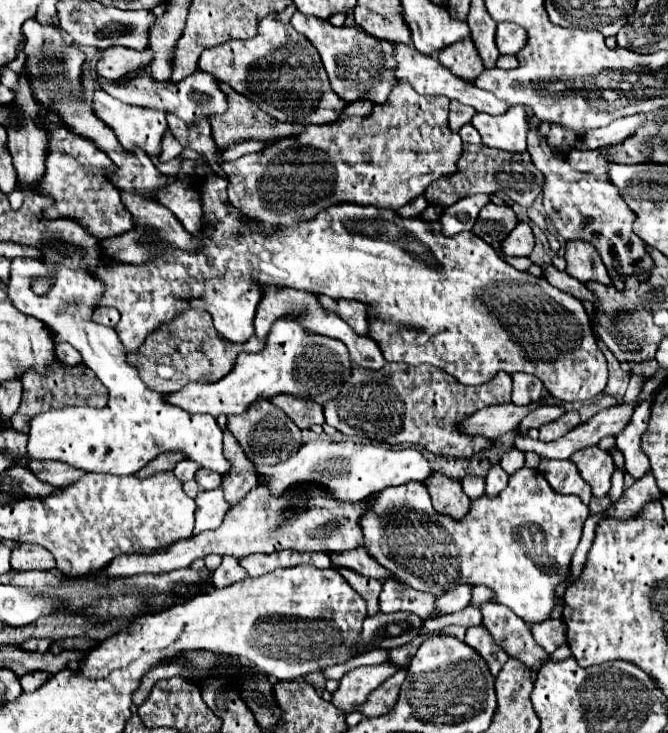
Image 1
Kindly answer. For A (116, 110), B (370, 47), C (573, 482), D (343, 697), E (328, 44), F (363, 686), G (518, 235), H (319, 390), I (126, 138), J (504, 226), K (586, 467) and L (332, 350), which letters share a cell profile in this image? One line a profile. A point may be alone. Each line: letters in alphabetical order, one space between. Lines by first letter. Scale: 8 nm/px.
A I
B E
C
D F
G
H L
J
K

